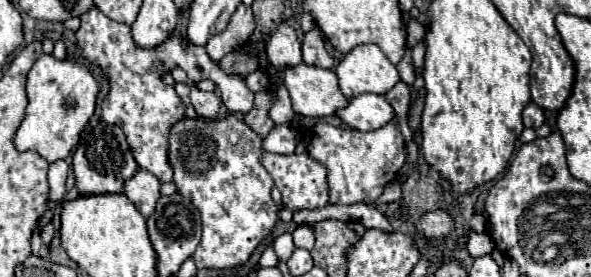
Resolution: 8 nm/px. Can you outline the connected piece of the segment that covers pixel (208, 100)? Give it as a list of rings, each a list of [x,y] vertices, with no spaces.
[[[192,86],[190,102],[192,102],[196,114],[204,120],[216,120],[218,112],[222,108],[222,100],[214,92],[200,92],[196,86]]]

